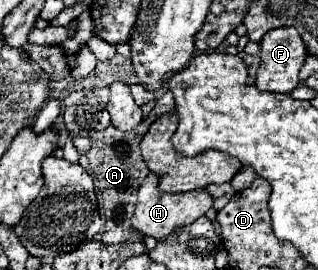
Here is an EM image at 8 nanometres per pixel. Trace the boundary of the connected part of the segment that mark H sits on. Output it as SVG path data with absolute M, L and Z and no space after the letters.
M150 173L138 189L138 203L136 203L136 211L132 217L132 225L144 235L164 241L170 233L176 233L176 229L180 229L182 225L190 225L194 219L202 217L212 207L212 195L206 189L194 189L188 193L170 195L170 193L162 193L158 189L158 183L160 183L160 177Z

